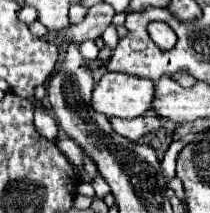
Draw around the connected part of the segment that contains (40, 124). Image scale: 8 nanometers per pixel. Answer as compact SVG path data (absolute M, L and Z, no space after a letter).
M37 106L35 126L37 126L37 130L39 130L45 138L49 138L49 140L55 140L55 138L57 138L57 132L59 132L57 122L53 120L53 116L49 116L47 112L43 112L43 110L41 110L41 106Z

